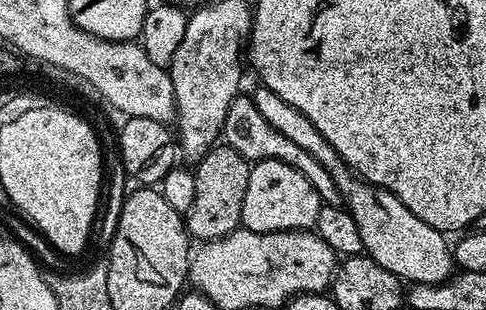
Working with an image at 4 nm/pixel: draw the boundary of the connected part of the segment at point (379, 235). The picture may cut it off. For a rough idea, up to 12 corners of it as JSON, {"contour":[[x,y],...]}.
{"contour":[[256,85],[258,113],[322,161],[363,254],[408,285],[444,283],[443,232],[338,157],[310,117]]}

